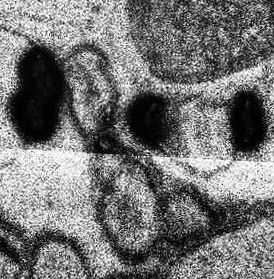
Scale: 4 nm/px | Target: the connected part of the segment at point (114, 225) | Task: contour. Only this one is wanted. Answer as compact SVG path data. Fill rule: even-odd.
M121 168L108 184L106 181L101 211L107 233L124 254L149 251L163 232L163 208L159 205L159 194L150 180L137 168Z

